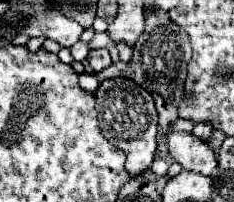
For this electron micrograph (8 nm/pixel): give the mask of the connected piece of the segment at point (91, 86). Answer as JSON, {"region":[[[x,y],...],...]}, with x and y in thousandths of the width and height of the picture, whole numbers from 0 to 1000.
{"region":[[[355,347],[346,366],[338,366],[338,416],[355,426],[355,446],[372,446],[372,455],[406,455],[415,446],[415,426],[423,426],[423,376],[415,376],[415,356],[380,356],[380,347]]]}

